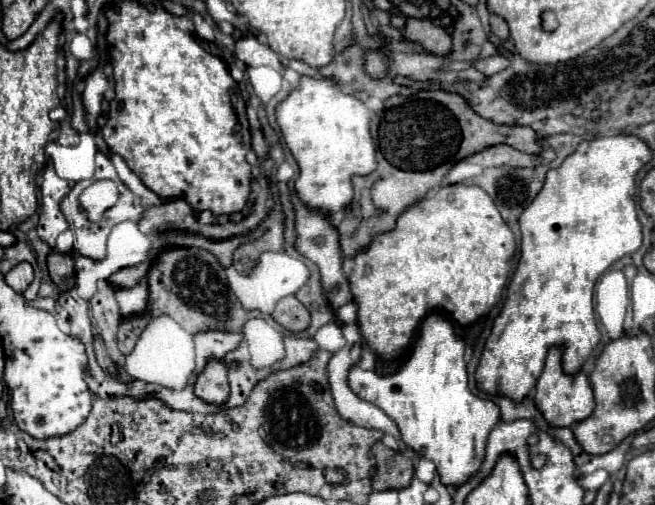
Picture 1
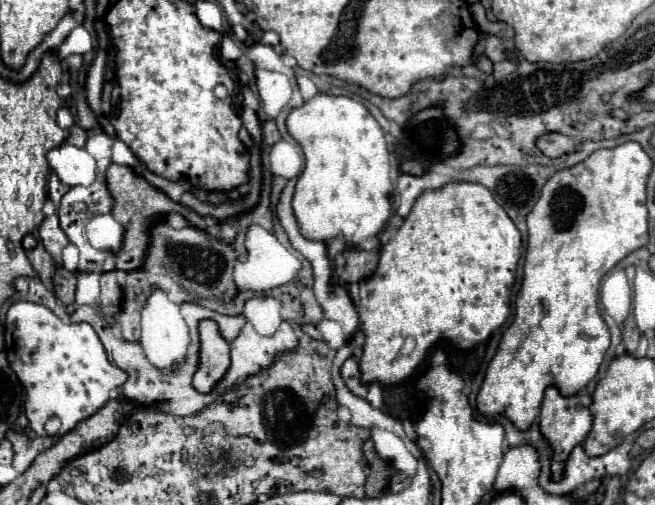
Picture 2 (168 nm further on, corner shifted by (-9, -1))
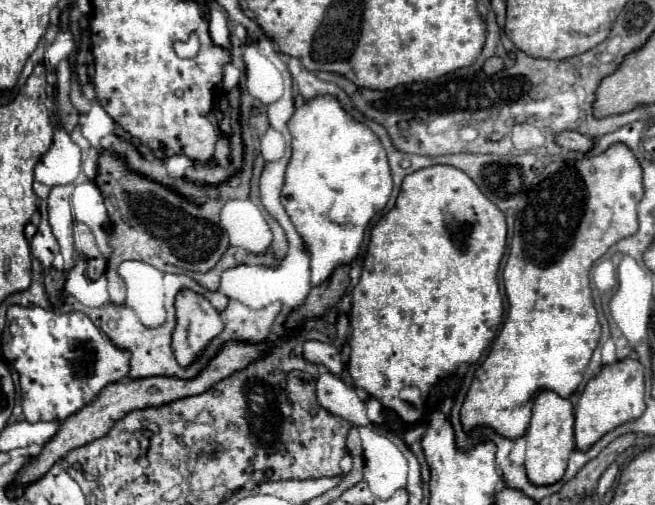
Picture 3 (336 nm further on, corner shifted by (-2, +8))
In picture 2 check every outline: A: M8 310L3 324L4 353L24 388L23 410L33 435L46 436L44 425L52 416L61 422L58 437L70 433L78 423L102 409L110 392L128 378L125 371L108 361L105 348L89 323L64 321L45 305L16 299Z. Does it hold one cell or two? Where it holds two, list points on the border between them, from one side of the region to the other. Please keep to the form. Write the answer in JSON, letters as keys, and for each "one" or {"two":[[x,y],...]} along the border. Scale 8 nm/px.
{"A":"one"}

